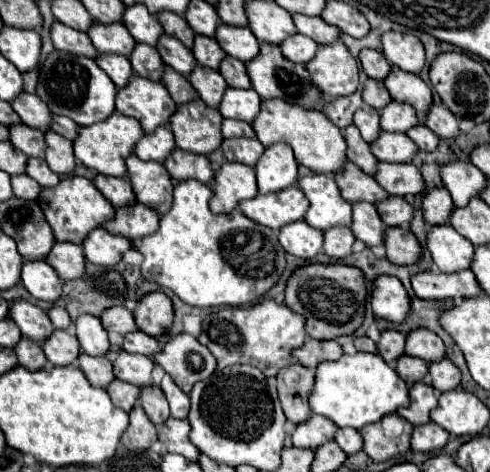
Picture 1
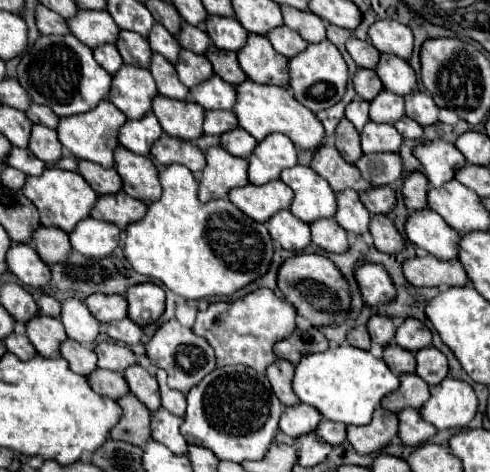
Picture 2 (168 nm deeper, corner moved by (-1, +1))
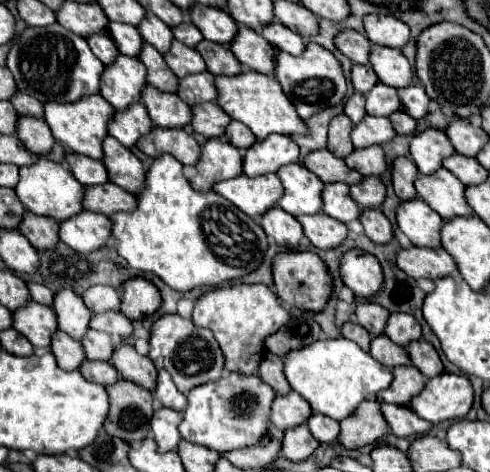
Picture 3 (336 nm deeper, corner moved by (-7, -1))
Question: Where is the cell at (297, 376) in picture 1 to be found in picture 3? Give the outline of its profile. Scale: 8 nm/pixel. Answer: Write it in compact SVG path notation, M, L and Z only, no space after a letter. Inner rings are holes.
M266 354L264 356L264 360L260 362L260 368L258 368L258 376L266 384L270 384L276 390L276 394L280 394L280 396L284 396L292 390L288 386L288 380L284 378L284 362L276 354Z

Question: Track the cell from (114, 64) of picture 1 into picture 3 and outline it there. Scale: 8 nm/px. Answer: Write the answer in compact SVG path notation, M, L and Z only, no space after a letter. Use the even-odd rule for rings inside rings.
M102 32L102 34L92 34L92 36L88 36L88 46L90 46L90 50L94 50L94 56L98 58L98 60L102 60L106 66L108 64L112 64L116 58L118 58L118 50L116 50L116 44L112 42L112 38L106 34L106 32Z

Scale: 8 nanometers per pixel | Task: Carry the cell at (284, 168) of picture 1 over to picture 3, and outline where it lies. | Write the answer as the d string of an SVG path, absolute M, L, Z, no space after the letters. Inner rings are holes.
M270 134L266 140L256 142L244 152L244 174L258 178L262 174L278 172L284 164L298 162L298 144L284 134Z

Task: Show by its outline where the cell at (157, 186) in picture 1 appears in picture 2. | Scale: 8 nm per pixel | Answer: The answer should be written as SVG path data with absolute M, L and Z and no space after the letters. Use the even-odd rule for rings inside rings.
M116 146L114 168L122 180L122 190L132 198L150 204L160 196L158 172L150 158L134 154L124 146Z

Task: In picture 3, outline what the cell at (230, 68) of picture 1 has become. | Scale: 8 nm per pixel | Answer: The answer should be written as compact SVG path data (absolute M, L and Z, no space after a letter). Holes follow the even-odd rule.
M202 40L196 50L200 52L200 56L204 58L208 72L212 72L214 76L236 76L242 74L242 64L236 60L236 56L232 54L230 48L210 42L210 40Z

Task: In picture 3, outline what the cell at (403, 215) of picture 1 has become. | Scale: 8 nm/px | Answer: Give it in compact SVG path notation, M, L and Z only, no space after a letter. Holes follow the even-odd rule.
M364 178L360 184L350 186L350 196L362 208L380 208L386 198L386 186L380 178Z

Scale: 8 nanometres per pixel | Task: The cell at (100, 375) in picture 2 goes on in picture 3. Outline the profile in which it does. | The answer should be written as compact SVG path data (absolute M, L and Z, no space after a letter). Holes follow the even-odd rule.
M86 360L80 366L80 372L88 382L94 382L94 384L112 386L112 382L118 382L118 372L110 362L90 362L90 360Z

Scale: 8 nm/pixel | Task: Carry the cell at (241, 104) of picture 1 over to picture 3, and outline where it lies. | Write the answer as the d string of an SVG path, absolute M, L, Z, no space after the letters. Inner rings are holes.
M202 72L202 74L190 74L188 78L180 80L180 90L178 96L190 104L202 104L202 102L216 102L218 98L218 90L216 90L216 76L210 72Z

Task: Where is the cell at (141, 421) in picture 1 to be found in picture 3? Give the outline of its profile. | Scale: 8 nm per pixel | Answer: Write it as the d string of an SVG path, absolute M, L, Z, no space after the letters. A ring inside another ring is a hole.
M124 378L106 390L110 396L110 414L104 430L130 444L140 444L150 432L148 422L154 412L152 394Z

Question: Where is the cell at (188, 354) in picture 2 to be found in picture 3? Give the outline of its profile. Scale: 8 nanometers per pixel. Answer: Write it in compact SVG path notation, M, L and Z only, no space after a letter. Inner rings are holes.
M166 314L160 316L152 326L150 336L150 360L156 366L162 366L168 370L174 378L174 384L182 394L190 392L196 386L202 386L206 382L214 382L224 372L224 358L218 342L214 340L212 332L206 328L194 326L190 320L180 318L178 314Z

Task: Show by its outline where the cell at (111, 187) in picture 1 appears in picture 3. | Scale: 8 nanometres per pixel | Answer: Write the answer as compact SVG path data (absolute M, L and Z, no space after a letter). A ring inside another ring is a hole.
M74 152L66 154L66 160L68 160L70 170L76 176L76 180L82 182L84 186L108 182L108 172L104 170L100 160L92 160L88 156L80 156L80 154L74 154Z

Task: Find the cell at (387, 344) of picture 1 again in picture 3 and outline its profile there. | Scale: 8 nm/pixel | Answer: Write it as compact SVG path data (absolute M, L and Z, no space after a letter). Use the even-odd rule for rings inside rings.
M360 304L356 308L356 320L358 324L362 324L370 334L372 338L384 334L384 326L386 326L386 320L388 320L388 310L384 310L380 304Z

